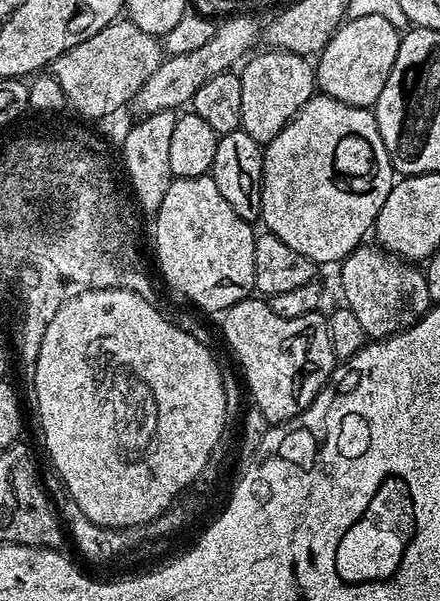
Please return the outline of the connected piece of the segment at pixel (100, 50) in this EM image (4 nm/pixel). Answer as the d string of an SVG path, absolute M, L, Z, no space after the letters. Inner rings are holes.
M119 20L100 28L96 36L88 36L76 48L64 52L52 63L52 73L60 88L64 88L67 103L78 114L86 118L106 118L118 109L125 107L138 92L146 80L158 68L164 59L164 46L155 35L136 28L136 24L129 20Z

